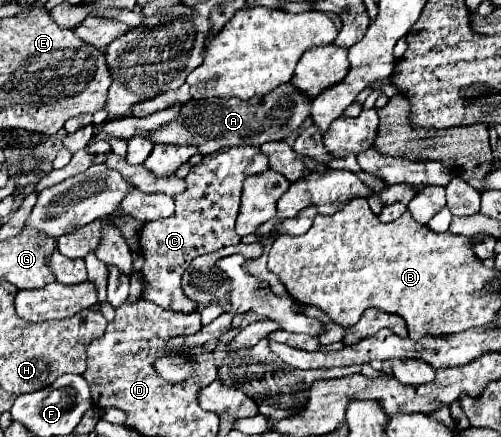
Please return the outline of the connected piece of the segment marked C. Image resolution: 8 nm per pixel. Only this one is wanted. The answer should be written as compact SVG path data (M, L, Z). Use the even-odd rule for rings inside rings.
M240 145L240 147L224 147L212 155L204 155L204 161L200 165L194 167L194 171L190 171L184 181L186 181L186 191L178 195L176 201L176 211L166 217L166 219L158 219L158 221L150 221L142 227L140 231L140 253L144 257L144 267L142 267L142 299L144 301L152 301L164 309L172 309L176 313L194 313L198 311L198 305L188 299L184 295L182 289L182 273L186 271L186 267L190 265L190 261L194 257L200 257L204 253L212 253L218 251L222 247L228 245L236 245L240 243L240 237L234 231L234 221L238 215L238 207L240 207L240 189L242 183L248 175L258 175L264 173L268 169L268 157L250 145Z

